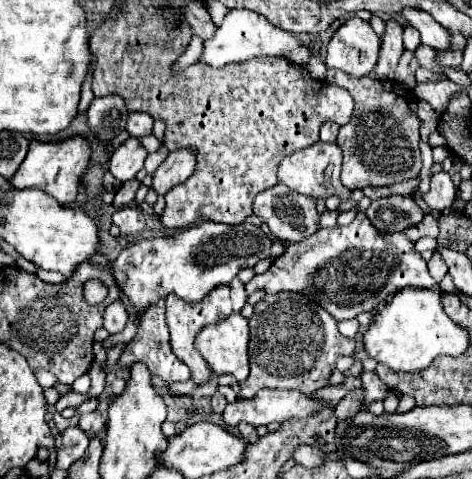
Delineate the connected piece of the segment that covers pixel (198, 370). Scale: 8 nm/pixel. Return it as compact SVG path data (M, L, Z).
M220 286L216 290L212 290L204 300L200 300L198 304L190 304L180 300L178 296L170 294L166 298L166 320L168 320L168 328L170 328L170 344L172 344L172 352L190 368L192 372L192 380L194 384L202 386L206 382L210 382L212 378L212 370L208 368L208 364L202 360L200 352L194 346L196 334L206 326L206 324L216 324L226 320L232 314L232 306L230 306L230 288L228 286Z

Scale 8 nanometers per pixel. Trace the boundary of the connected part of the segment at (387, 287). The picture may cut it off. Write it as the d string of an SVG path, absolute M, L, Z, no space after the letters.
M360 212L348 226L322 228L298 244L286 244L284 254L278 256L264 274L254 276L246 286L252 292L262 290L266 294L304 294L310 300L316 300L316 304L340 322L352 320L360 312L374 310L382 300L400 292L400 288L434 288L436 282L432 280L420 252L414 250L412 240L408 240L402 232L378 232L366 214Z

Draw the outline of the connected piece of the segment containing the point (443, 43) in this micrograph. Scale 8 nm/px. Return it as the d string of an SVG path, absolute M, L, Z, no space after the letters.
M404 8L402 18L406 18L420 32L422 44L428 44L432 48L448 48L448 30L432 20L432 16L428 16L426 12Z

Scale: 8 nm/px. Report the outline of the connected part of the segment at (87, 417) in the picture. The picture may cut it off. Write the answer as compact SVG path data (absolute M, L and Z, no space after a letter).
M96 410L96 412L90 412L90 414L82 414L80 416L80 428L86 432L86 434L100 434L102 430L104 430L104 424L106 424L106 420L104 420L104 416Z

